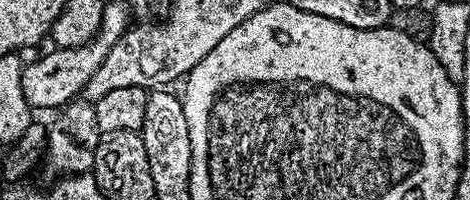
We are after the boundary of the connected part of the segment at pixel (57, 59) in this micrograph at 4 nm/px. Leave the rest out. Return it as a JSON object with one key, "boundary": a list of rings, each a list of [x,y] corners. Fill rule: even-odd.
{"boundary":[[[104,18],[97,37],[90,43],[85,43],[77,48],[51,49],[48,55],[35,59],[24,66],[21,73],[21,93],[25,93],[25,101],[33,109],[39,107],[47,111],[50,107],[62,109],[76,97],[84,94],[89,79],[96,73],[98,67],[105,61],[106,54],[110,47],[123,35],[129,27],[128,21],[123,19]]]}

